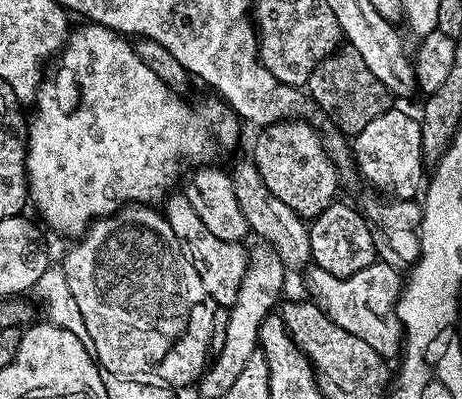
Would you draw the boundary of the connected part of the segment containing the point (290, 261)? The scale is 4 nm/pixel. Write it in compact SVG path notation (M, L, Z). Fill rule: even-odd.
M253 160L236 162L229 174L232 187L236 187L236 199L240 202L240 209L244 211L251 232L264 239L263 242L280 255L280 261L287 272L305 270L312 259L307 222L287 205L280 203L280 199L276 199L272 191L268 191L268 187L264 187L264 179L260 179L260 171L254 166Z

